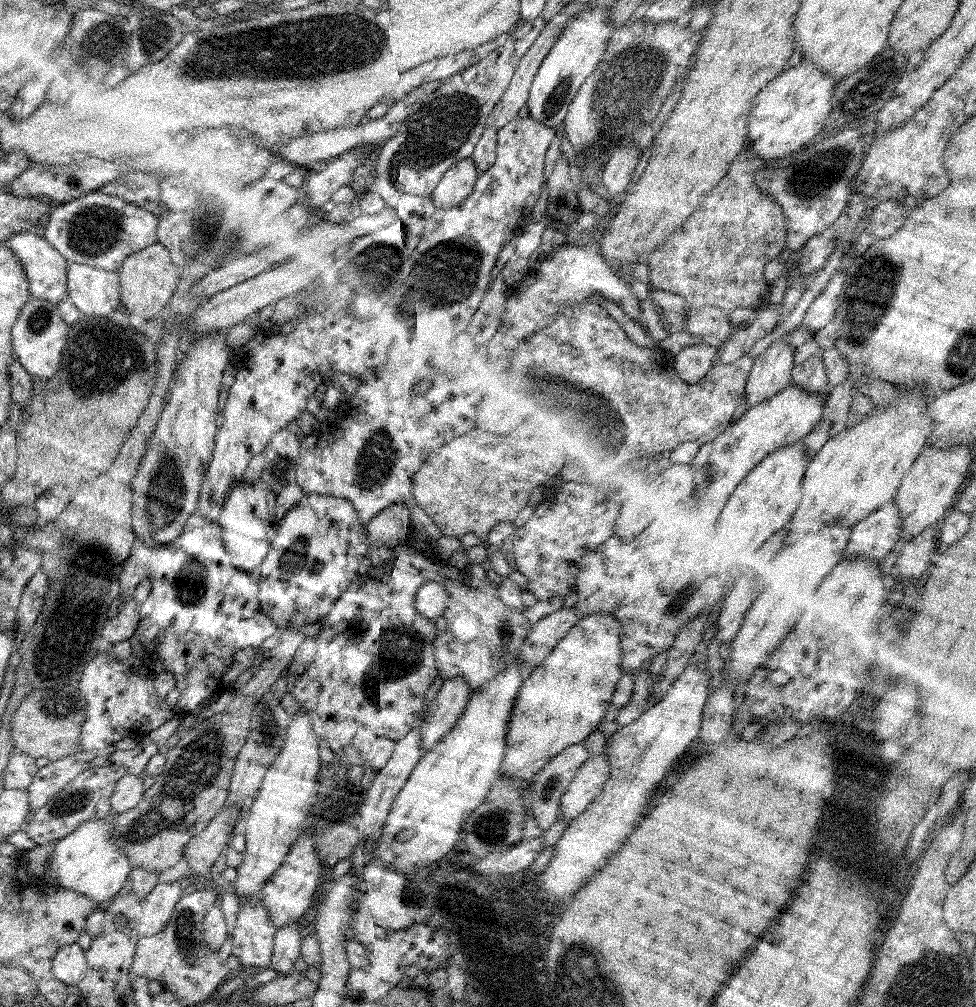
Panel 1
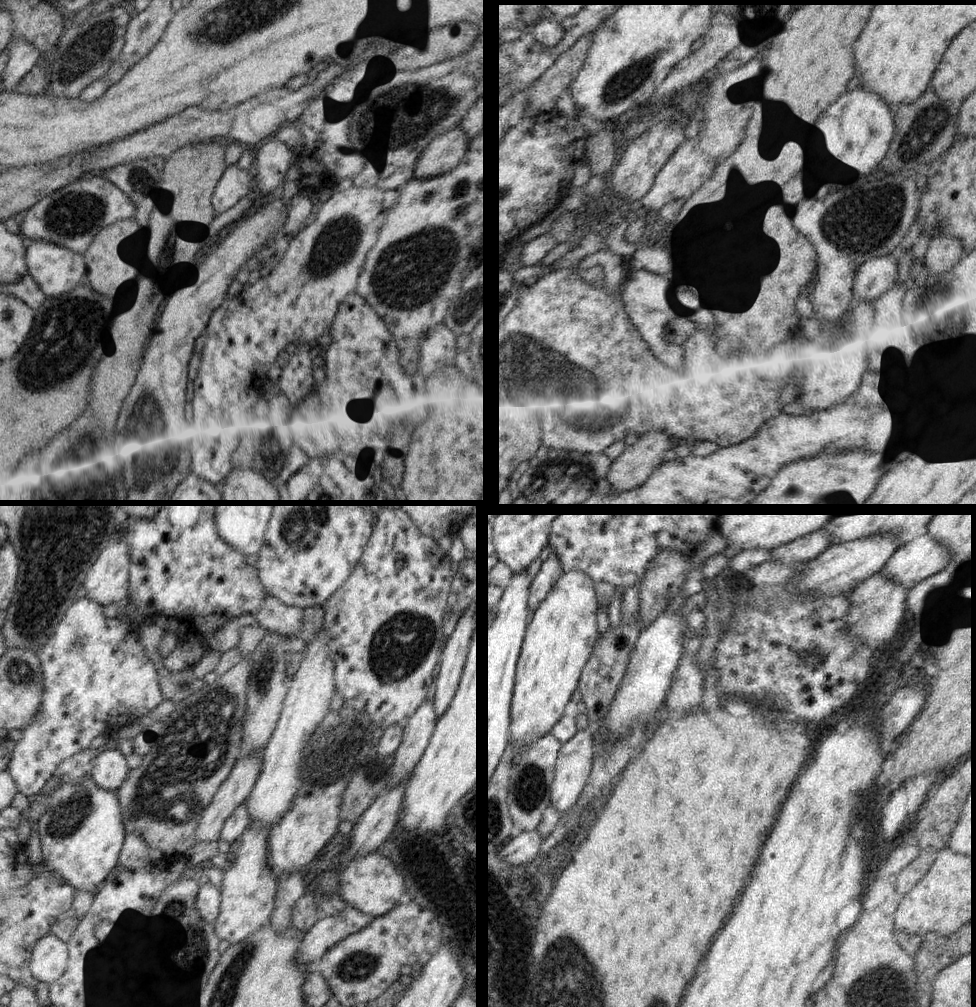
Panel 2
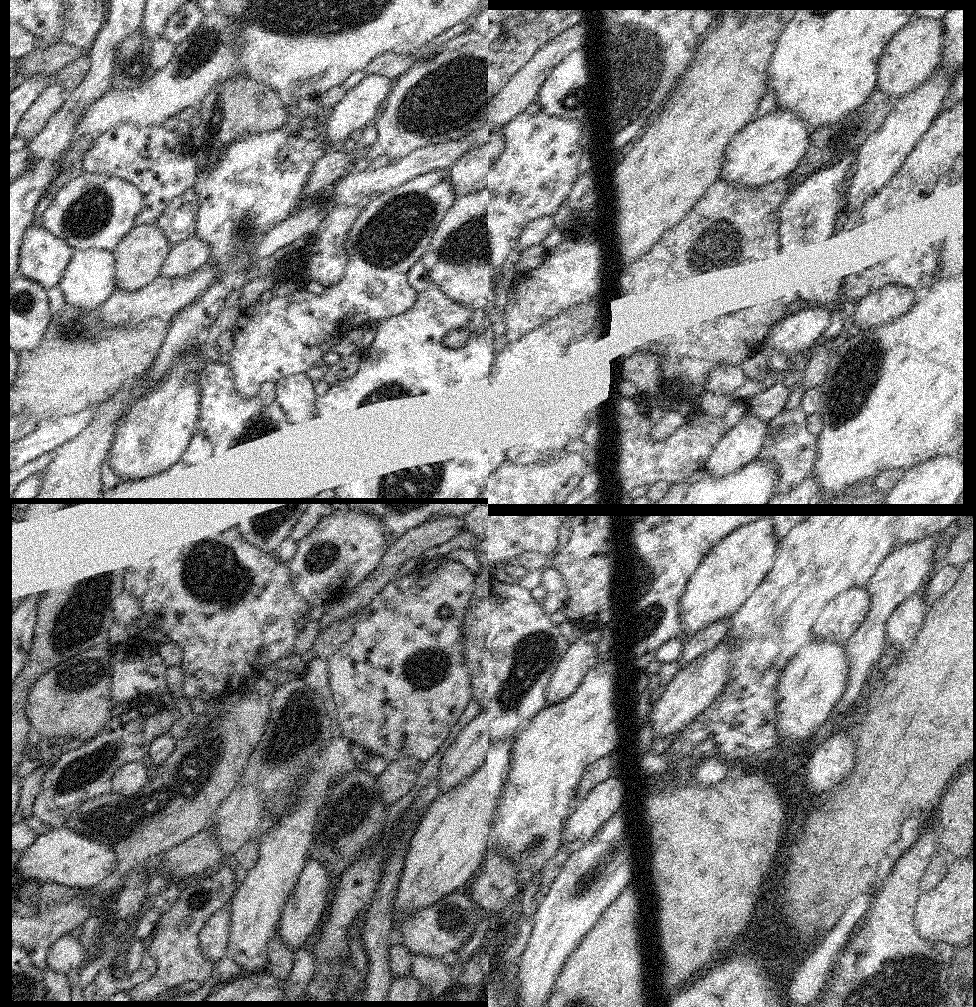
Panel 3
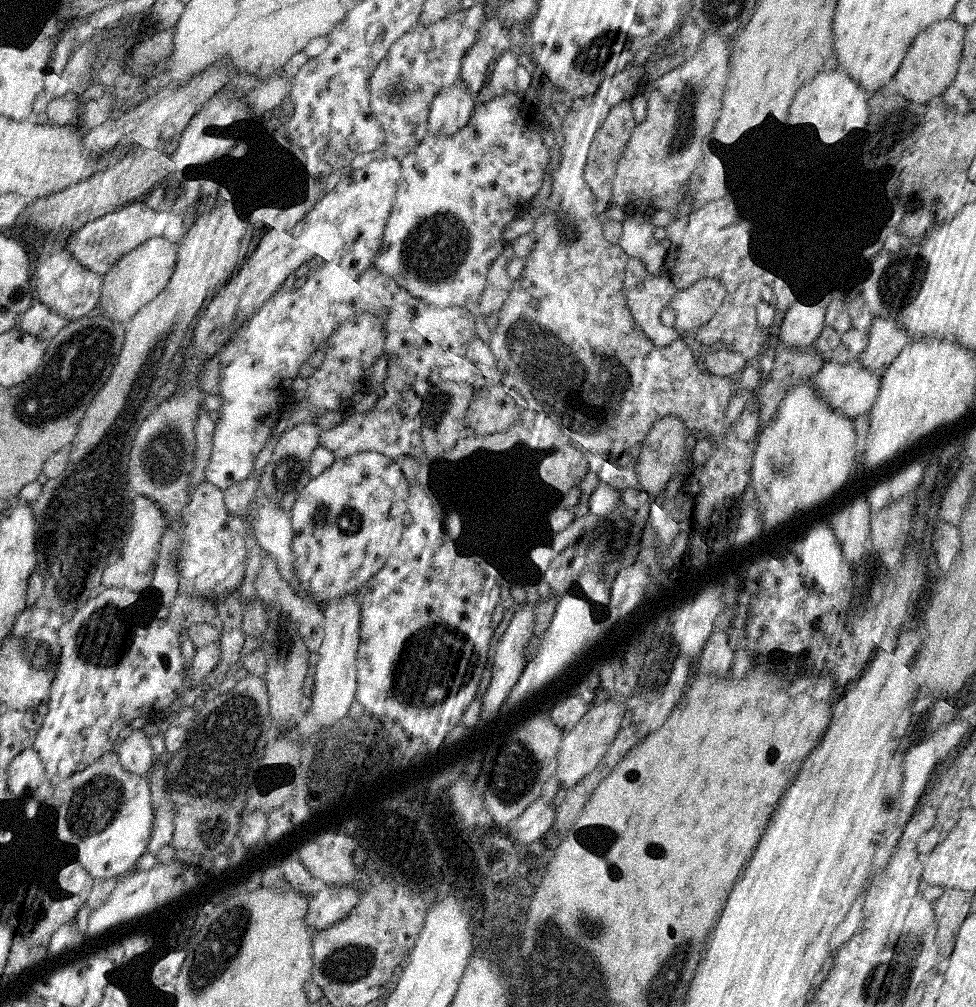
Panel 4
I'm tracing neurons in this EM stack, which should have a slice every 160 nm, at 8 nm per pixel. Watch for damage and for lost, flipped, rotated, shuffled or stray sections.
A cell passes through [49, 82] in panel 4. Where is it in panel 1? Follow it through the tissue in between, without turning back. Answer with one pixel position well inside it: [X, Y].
[27, 100]

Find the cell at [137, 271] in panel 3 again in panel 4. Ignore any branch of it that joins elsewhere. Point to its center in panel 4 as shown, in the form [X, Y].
[138, 278]

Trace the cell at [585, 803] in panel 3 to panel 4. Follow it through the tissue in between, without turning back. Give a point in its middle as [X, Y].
[581, 749]

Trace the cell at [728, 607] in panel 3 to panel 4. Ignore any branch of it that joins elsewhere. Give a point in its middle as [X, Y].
[809, 448]

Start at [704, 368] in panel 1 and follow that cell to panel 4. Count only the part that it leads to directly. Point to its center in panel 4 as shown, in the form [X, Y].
[694, 306]

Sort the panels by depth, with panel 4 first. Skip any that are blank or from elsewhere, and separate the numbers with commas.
4, 2, 1, 3

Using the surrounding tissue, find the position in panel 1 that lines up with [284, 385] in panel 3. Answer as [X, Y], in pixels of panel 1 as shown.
[279, 443]

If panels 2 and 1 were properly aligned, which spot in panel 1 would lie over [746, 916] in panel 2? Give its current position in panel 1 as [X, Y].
[783, 912]

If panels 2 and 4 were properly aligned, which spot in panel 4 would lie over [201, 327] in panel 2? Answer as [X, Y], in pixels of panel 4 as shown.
[231, 352]

